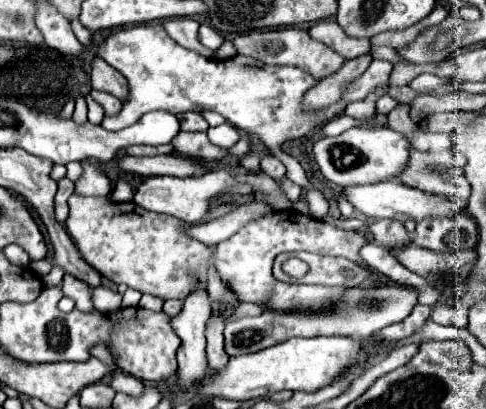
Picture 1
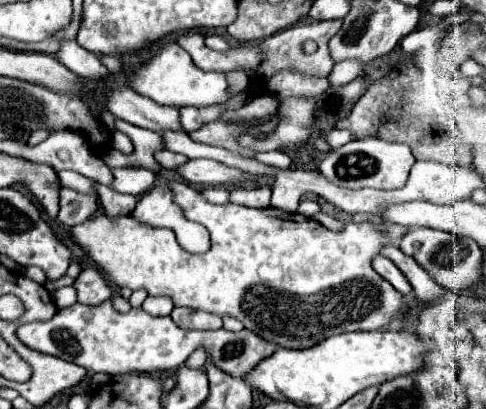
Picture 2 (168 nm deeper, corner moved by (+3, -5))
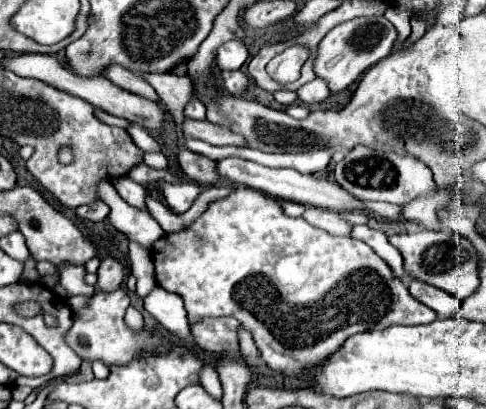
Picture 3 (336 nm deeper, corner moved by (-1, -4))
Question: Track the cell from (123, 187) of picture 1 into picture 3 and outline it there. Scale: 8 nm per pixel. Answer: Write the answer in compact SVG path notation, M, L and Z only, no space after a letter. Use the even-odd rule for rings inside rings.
M157 182L157 188L165 194L165 200L175 214L187 212L197 194L201 194L203 190L201 186L195 184L165 184L165 182Z

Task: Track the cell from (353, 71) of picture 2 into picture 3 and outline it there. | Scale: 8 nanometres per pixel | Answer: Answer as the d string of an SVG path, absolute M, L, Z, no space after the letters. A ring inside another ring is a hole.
M315 78L297 90L299 102L303 104L321 104L329 96L329 88L321 78Z

